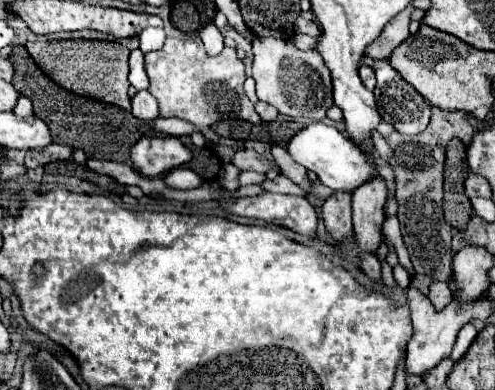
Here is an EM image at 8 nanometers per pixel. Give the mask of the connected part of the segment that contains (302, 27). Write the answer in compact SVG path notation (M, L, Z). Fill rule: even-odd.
M303 17L297 19L297 23L295 23L295 31L299 31L299 33L307 33L307 35L319 35L319 27L317 27L313 21L305 21Z

